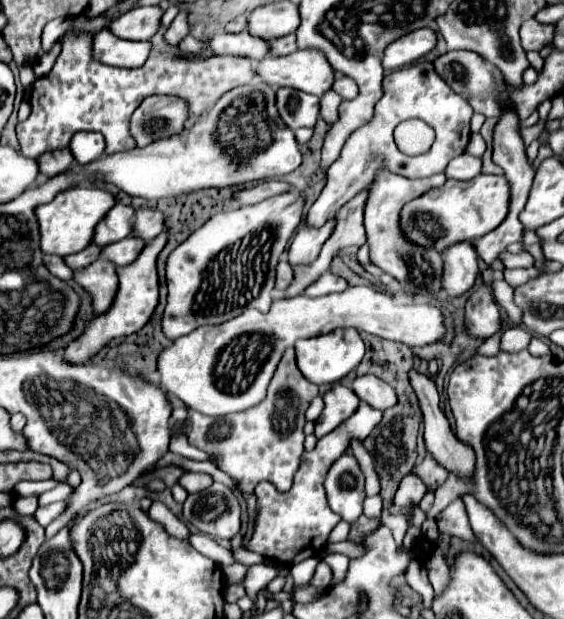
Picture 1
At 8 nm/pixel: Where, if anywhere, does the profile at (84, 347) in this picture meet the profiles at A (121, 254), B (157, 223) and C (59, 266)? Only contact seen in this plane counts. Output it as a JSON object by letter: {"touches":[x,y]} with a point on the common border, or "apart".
{"A":{"touches":[135,259]},"B":{"touches":[156,236]},"C":"apart"}

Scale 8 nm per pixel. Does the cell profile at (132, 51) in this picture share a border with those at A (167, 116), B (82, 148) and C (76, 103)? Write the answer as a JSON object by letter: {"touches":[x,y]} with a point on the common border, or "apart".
{"A":"apart","B":"apart","C":{"touches":[107,63]}}

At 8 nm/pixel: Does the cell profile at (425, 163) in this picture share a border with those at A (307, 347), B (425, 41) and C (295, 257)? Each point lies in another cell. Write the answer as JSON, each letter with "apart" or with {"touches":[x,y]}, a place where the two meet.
{"A":"apart","B":{"touches":[403,66]},"C":{"touches":[318,227]}}

